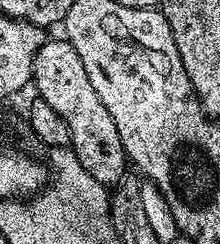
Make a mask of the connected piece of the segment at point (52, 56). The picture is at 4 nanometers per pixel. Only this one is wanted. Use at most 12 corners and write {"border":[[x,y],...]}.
{"border":[[46,39],[31,84],[71,130],[83,170],[106,186],[127,157],[69,40]]}

